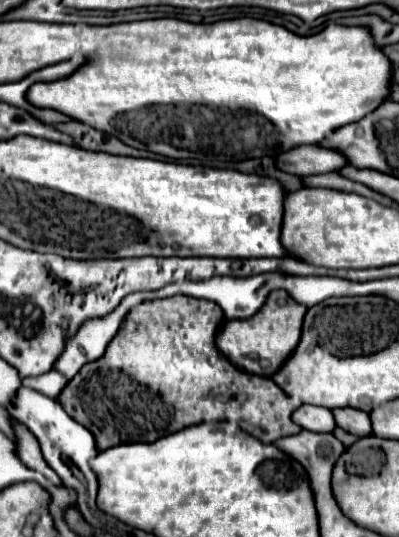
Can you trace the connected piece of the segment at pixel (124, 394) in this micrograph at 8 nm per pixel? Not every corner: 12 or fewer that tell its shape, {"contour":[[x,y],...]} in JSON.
{"contour":[[134,306],[56,398],[96,448],[300,406],[214,346],[222,308]]}

